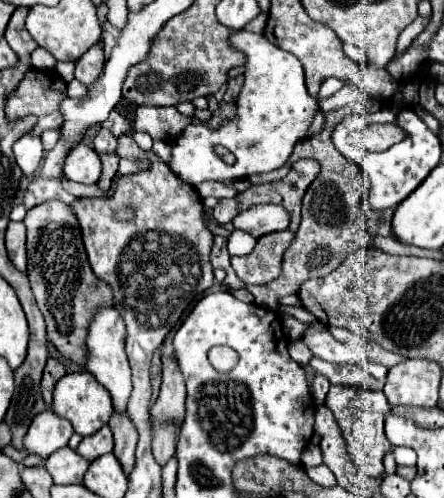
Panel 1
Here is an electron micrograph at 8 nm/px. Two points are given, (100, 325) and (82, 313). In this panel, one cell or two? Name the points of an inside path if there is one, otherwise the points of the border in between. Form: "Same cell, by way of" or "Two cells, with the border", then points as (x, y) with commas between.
Two cells, with the border (84, 368), (87, 355), (86, 337), (88, 325), (98, 307), (114, 306)

